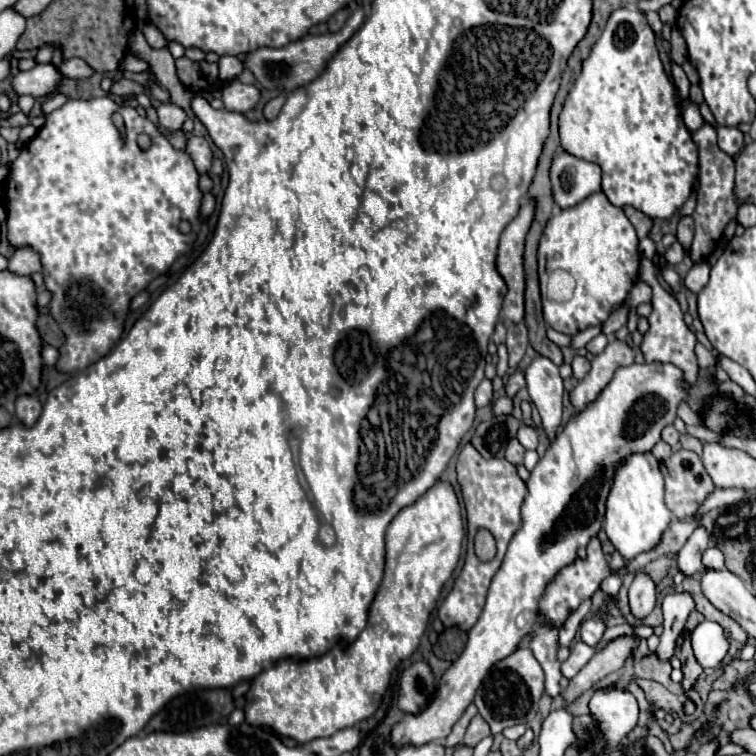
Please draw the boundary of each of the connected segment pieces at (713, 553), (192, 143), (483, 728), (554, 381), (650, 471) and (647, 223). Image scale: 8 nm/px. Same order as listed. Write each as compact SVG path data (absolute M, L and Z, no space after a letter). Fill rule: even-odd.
M715 546L707 548L703 552L703 566L715 568L715 570L723 570L725 568L725 564L723 564L723 552L719 548L715 548Z
M189 136L185 152L189 154L189 158L193 160L195 168L199 174L207 174L211 168L211 160L213 160L213 152L209 148L209 142L201 136Z
M477 714L473 720L471 720L471 724L469 724L469 728L467 728L467 734L465 734L465 744L469 744L469 746L475 746L479 740L483 740L485 736L489 736L489 724Z
M539 356L525 368L525 380L529 396L541 414L543 430L553 442L561 426L563 378L559 376L559 366L553 364L553 360Z
M635 452L627 456L615 468L605 504L605 532L611 544L625 560L631 560L639 552L655 548L669 522L671 512L663 502L663 476L659 472L659 460L651 452Z
M625 206L623 212L625 212L625 216L631 220L631 224L635 226L637 236L639 236L639 238L645 238L647 232L651 230L651 218L647 218L645 214L641 214L639 210L635 210L635 208L631 208L631 206Z

